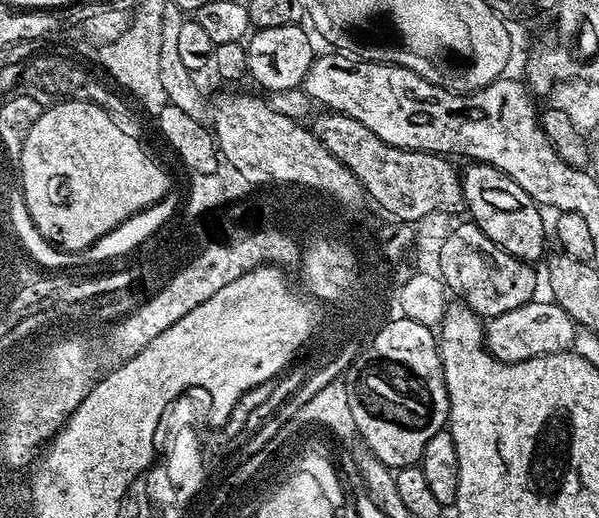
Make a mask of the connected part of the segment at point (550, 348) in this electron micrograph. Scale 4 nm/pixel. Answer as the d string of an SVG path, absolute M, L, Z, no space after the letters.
M533 299L505 315L490 318L485 325L487 350L499 361L517 363L546 353L565 353L572 348L577 326L560 305L550 299Z

